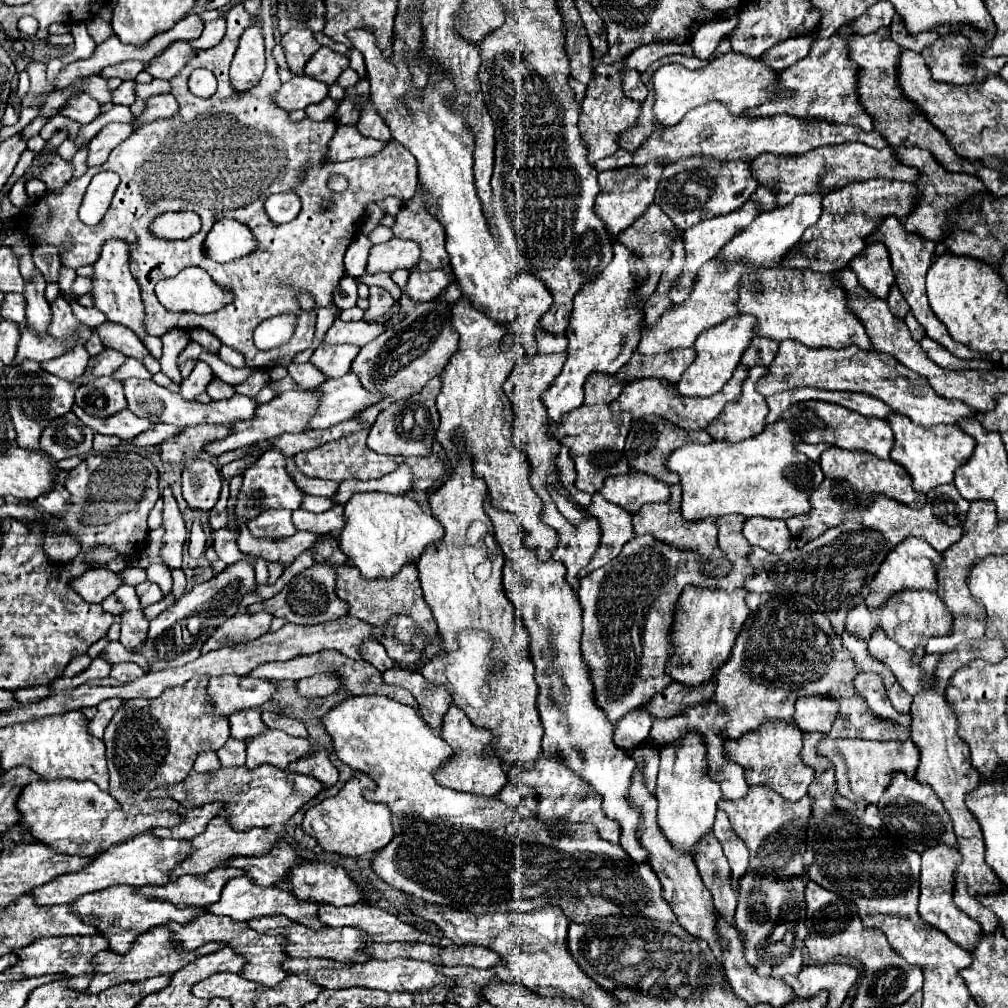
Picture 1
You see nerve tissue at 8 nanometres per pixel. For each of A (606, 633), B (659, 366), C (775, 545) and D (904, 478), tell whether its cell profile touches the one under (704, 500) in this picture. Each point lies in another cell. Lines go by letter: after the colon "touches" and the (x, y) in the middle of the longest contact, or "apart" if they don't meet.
A: touches (735, 513)
B: apart
C: touches (767, 517)
D: touches (809, 495)

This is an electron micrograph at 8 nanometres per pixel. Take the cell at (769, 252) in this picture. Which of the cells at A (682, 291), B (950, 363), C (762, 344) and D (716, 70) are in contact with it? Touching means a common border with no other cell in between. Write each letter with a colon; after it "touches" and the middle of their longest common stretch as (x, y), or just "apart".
A: touches (738, 233)
B: apart
C: apart
D: apart

